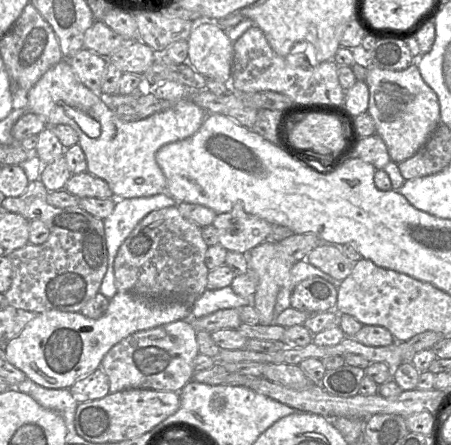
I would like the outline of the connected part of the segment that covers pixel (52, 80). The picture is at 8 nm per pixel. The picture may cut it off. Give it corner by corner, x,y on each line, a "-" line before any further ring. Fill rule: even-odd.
62,59
50,68
27,92
27,113
33,113
45,119
47,126
69,125
78,135
78,144
82,148
87,162
87,172
104,180
110,187
114,199
148,197
167,191
166,177
159,167
155,154
164,145
184,140
195,134
201,127
207,113
187,98
187,87
174,81
165,81
152,88
157,98
169,101
172,106
141,120
125,122
120,120
105,103
100,94
92,92
76,77
67,60

